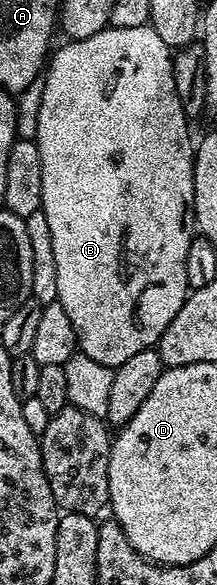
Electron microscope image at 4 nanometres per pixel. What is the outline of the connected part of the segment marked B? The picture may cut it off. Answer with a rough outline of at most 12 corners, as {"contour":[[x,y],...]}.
{"contour":[[150,25],[64,41],[33,141],[112,368],[189,287],[195,146]]}

